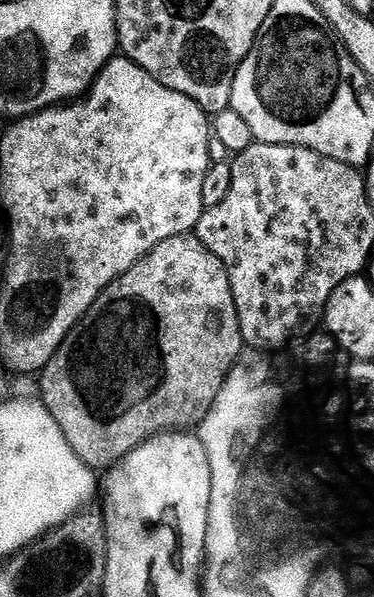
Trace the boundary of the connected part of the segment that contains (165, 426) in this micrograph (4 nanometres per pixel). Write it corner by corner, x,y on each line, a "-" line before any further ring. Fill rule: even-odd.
195,233
174,236
170,240
162,240
158,248
154,248
130,272
123,274
117,282
112,282
98,296
98,300
81,318
66,336
66,340
58,348
58,352
46,364
38,375
40,381
39,401
44,403
44,407
54,416
54,420
62,428
70,448
81,458
84,463
91,466
93,471
104,472
123,462
128,454
137,450
155,438
157,434
169,432
188,432
199,427
206,420
206,416
214,408
226,380
232,375
232,369
241,361
240,353
245,353
246,347
242,328
238,324
238,308
234,308
234,292
230,292
230,276
226,276
226,268
206,244
202,244

